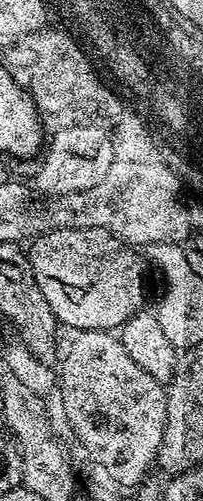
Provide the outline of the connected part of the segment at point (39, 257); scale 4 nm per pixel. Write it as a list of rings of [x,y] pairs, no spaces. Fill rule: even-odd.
[[[57,228],[54,232],[47,232],[46,235],[37,237],[29,245],[28,255],[32,266],[32,274],[36,274],[36,286],[40,286],[40,294],[44,294],[45,300],[48,301],[48,306],[52,306],[52,314],[58,319],[59,325],[66,327],[67,324],[68,327],[74,328],[73,330],[85,330],[88,332],[118,330],[121,329],[125,320],[143,311],[145,304],[142,303],[146,300],[146,268],[142,265],[142,262],[144,263],[143,257],[140,255],[137,247],[123,242],[118,236],[113,236],[108,230],[103,228]]]

